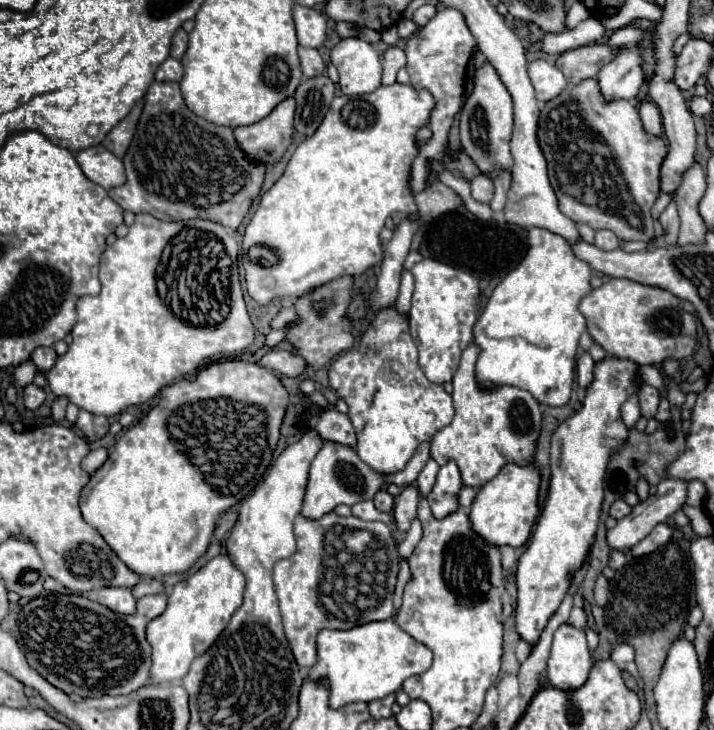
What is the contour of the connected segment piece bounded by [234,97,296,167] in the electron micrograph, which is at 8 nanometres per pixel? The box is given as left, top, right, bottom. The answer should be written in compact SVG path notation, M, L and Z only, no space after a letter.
M288 97L278 103L274 111L262 121L234 129L238 145L246 151L246 155L250 155L250 159L256 163L266 163L270 167L284 155L292 143L294 109L296 99Z

